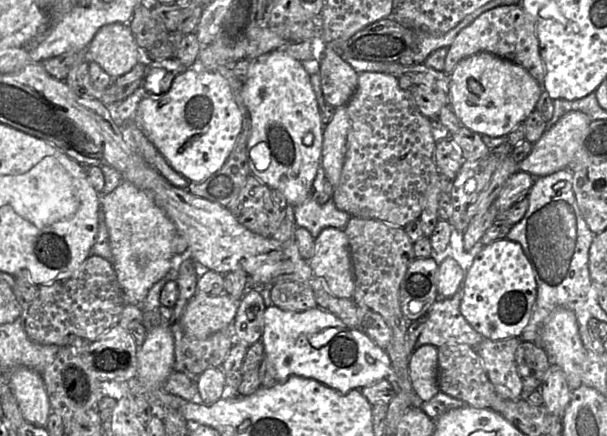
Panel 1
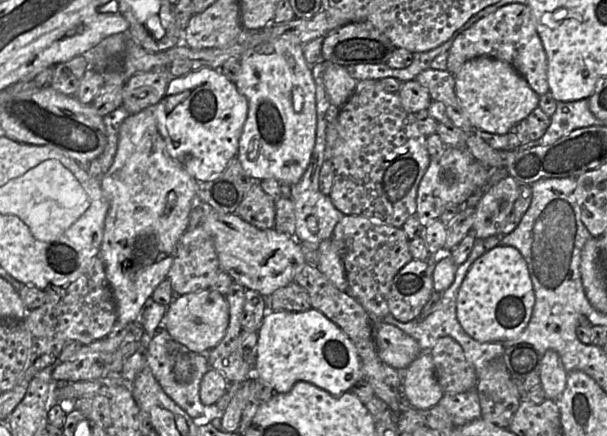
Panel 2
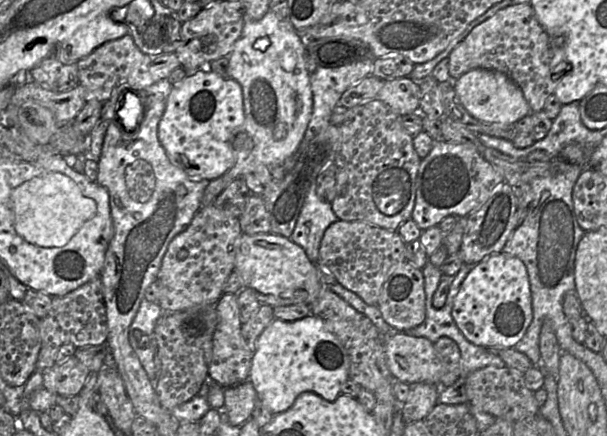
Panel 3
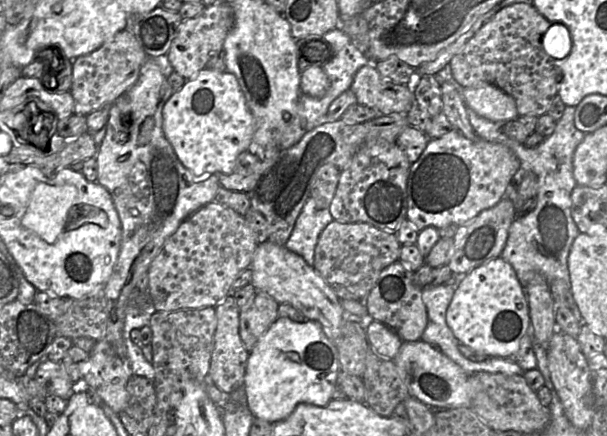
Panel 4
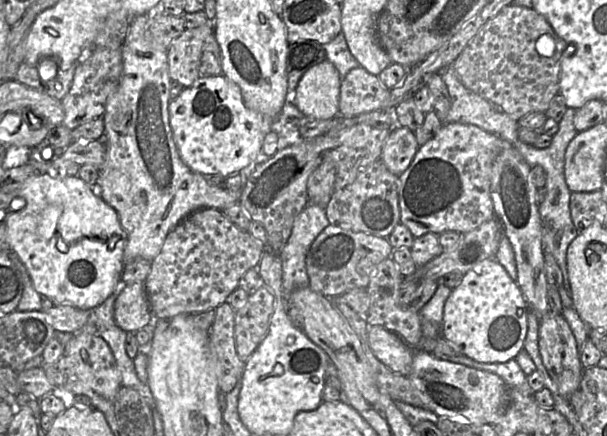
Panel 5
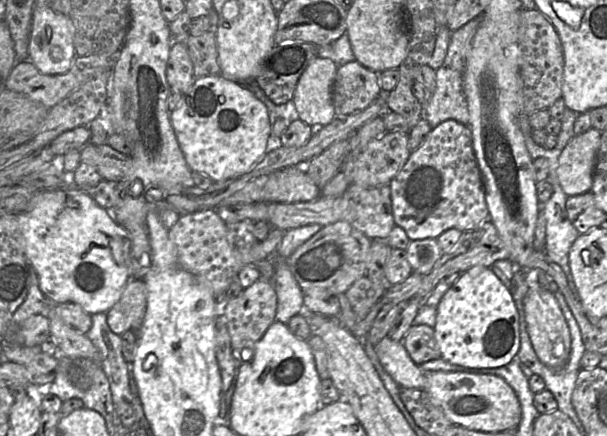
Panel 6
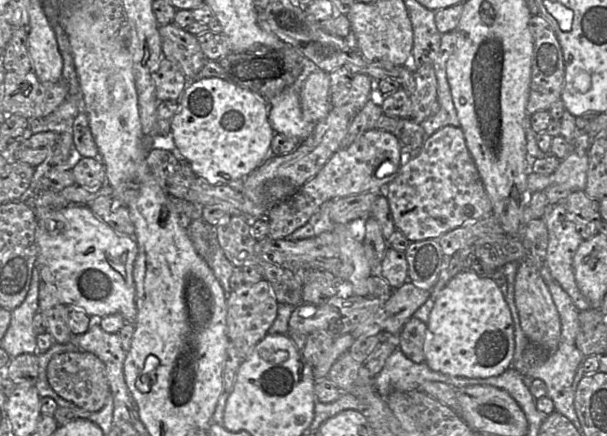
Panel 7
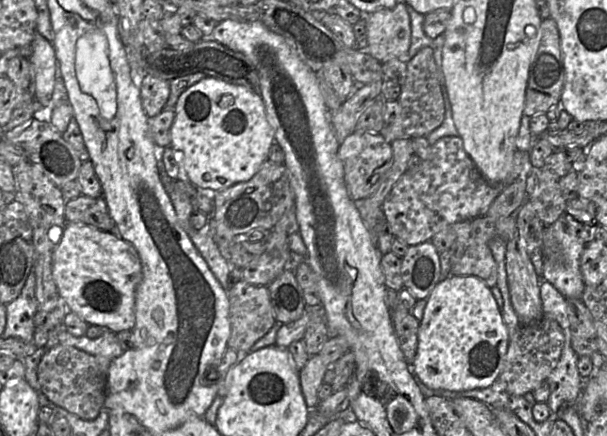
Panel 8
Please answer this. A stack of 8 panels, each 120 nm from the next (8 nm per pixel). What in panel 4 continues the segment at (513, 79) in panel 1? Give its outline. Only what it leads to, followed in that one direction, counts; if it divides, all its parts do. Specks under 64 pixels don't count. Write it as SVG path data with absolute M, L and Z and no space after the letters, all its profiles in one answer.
M494 85L463 88L461 95L467 107L493 122L504 123L519 116L514 98Z

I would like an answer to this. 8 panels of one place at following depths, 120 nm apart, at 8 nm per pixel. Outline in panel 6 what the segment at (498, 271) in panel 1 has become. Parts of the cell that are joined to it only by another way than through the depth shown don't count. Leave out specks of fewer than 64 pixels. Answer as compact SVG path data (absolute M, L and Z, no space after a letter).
M474 266L450 285L436 307L434 336L440 358L469 368L495 368L512 361L520 348L519 313L511 290L491 270Z

